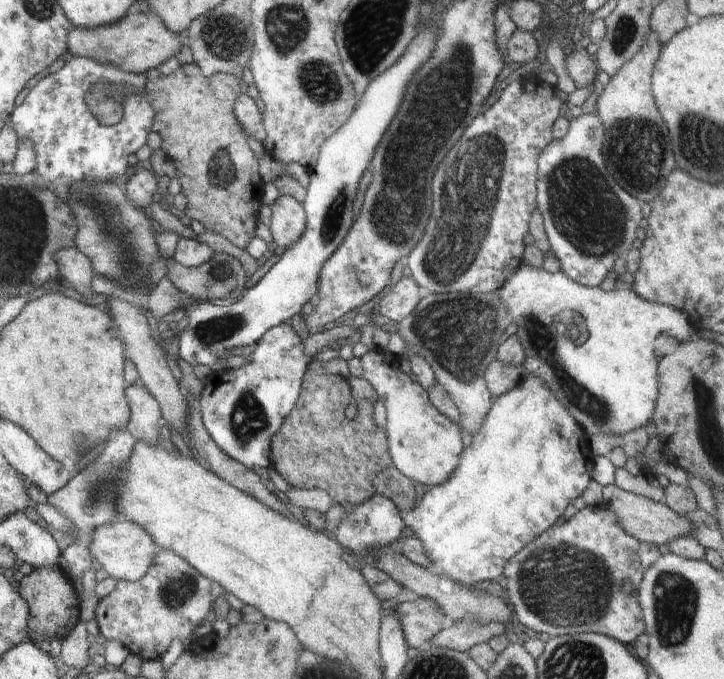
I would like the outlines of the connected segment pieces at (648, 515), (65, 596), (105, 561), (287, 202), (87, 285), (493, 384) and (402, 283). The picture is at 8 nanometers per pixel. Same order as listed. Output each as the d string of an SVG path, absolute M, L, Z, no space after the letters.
M614 483L604 486L602 495L603 503L605 502L610 512L617 517L618 525L635 540L658 546L667 544L674 538L688 536L690 533L687 519L671 510L665 503L624 491Z
M57 567L33 569L28 576L19 576L17 588L29 605L30 633L35 642L39 639L64 641L80 622L75 586L64 570Z
M118 518L118 520L103 525L95 531L89 551L91 557L96 558L102 565L102 569L106 570L111 578L138 581L146 575L150 566L159 556L159 550L162 550L154 540L146 532L146 528L142 528L140 524L134 524L128 519L120 520Z
M280 195L276 198L272 208L272 222L269 229L274 237L274 244L280 248L294 245L304 233L306 220L300 201L292 196Z
M67 247L57 251L55 258L64 282L78 291L85 301L96 303L91 290L91 281L96 273L88 256L76 247Z
M495 359L485 371L484 381L490 395L496 398L517 387L523 374L522 366L502 365Z
M407 272L392 286L374 310L374 314L386 315L398 322L408 317L421 300L424 292Z

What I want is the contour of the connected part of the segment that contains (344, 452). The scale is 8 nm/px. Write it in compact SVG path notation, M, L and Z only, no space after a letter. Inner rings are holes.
M304 372L299 398L292 412L270 440L269 458L276 472L291 488L321 489L333 501L342 506L359 506L373 495L392 500L398 511L409 511L417 500L413 482L403 476L391 462L384 429L378 428L372 418L372 402L369 399L355 399L347 378L340 375Z

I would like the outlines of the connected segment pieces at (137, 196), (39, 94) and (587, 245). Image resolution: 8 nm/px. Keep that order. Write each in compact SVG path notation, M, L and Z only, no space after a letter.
M140 164L123 185L127 198L136 207L147 209L153 203L154 194L159 191L158 178L147 165Z
M72 56L65 62L60 70L54 74L44 76L34 88L26 90L19 100L18 105L9 116L10 124L15 129L20 139L30 139L34 143L36 152L36 168L32 172L41 179L35 182L43 186L65 184L66 186L83 183L108 183L126 174L129 166L128 156L135 154L147 144L148 135L151 133L154 123L154 112L151 105L140 96L128 96L124 100L123 118L116 125L100 124L91 114L85 104L85 94L90 90L94 82L100 78L106 78L108 74L124 76L124 84L132 84L138 90L142 90L147 84L147 76L144 73L128 73L115 65L107 64L106 61L96 61L90 57Z
M596 112L592 114L582 114L579 118L570 119L569 130L567 136L564 139L552 140L551 144L544 148L543 152L540 152L537 161L537 209L536 212L540 214L544 229L551 247L556 257L560 261L561 270L577 284L588 286L588 287L599 287L599 285L606 279L608 273L613 269L616 269L616 263L626 256L626 254L632 249L633 242L636 238L636 229L640 226L640 221L643 219L642 210L638 206L638 200L632 198L628 192L624 192L608 173L608 170L604 168L604 158L602 157L602 146L603 146L603 123Z

